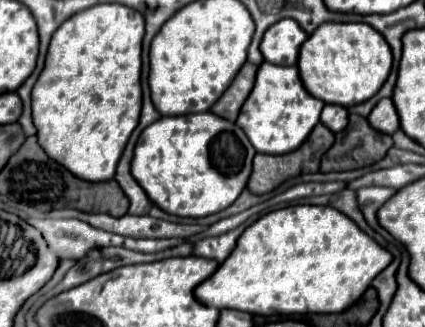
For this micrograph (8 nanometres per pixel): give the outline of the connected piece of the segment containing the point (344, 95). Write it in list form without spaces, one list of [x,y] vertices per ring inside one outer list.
[[[324,23],[300,47],[298,73],[308,93],[324,103],[352,107],[368,101],[386,81],[392,53],[386,39],[366,23]]]

